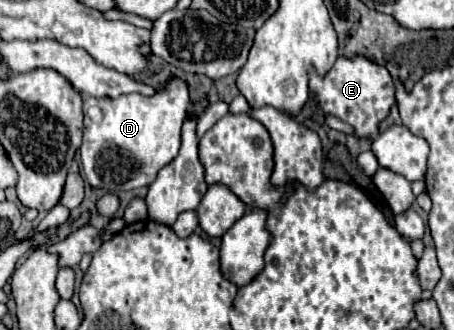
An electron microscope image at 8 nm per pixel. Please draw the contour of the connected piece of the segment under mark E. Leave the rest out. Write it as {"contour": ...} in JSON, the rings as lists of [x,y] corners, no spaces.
{"contour":[[[361,55],[337,57],[335,65],[325,75],[319,75],[311,67],[309,91],[311,91],[311,97],[319,101],[321,109],[327,115],[335,115],[341,121],[349,123],[357,139],[369,139],[369,141],[379,137],[379,125],[395,105],[395,87],[389,71],[379,63],[369,61],[367,57],[361,57]]]}

